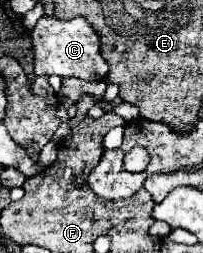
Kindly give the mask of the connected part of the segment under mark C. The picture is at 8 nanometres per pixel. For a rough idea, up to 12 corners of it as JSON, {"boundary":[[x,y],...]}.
{"boundary":[[41,17],[31,31],[35,75],[105,78],[87,19]]}

